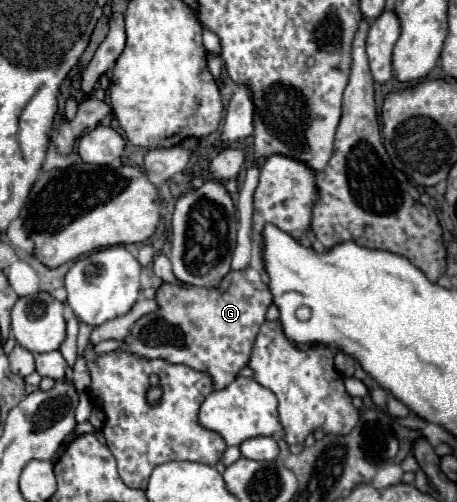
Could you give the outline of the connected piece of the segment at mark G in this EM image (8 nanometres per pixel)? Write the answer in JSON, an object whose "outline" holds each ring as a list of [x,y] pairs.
{"outline":[[[247,266],[243,270],[231,270],[217,288],[163,282],[155,290],[155,302],[157,310],[141,316],[123,338],[127,352],[145,360],[163,358],[169,364],[189,366],[211,376],[215,390],[223,390],[247,366],[273,294],[265,278]]]}

